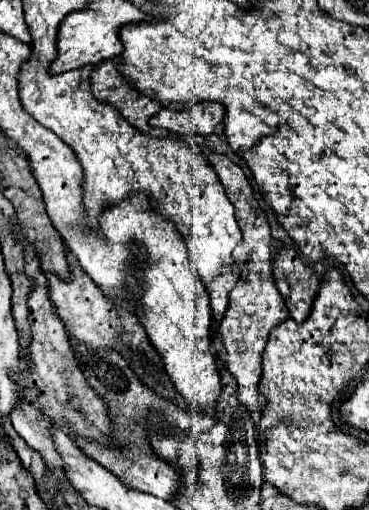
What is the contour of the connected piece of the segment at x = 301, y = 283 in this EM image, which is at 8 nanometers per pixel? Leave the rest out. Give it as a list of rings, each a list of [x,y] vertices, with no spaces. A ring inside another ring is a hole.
[[[288,249],[278,253],[278,261],[272,267],[278,289],[288,305],[290,317],[296,323],[304,323],[312,311],[314,297],[318,295],[320,281],[296,251]]]

